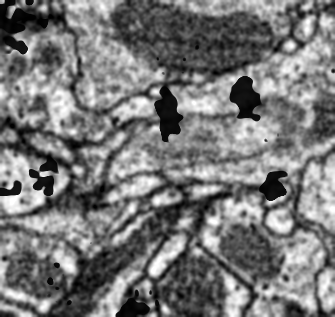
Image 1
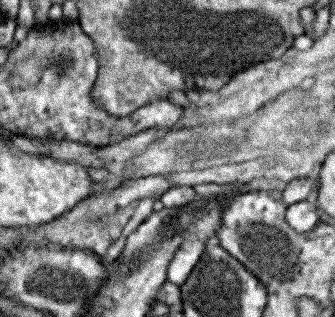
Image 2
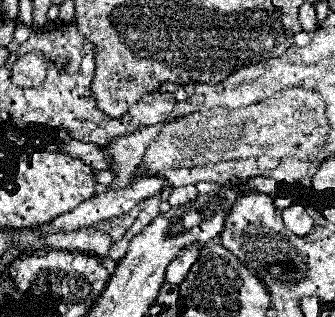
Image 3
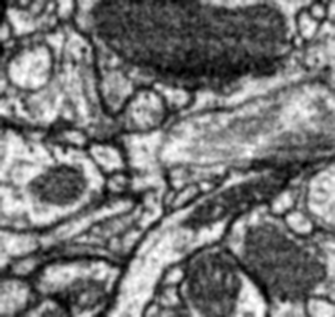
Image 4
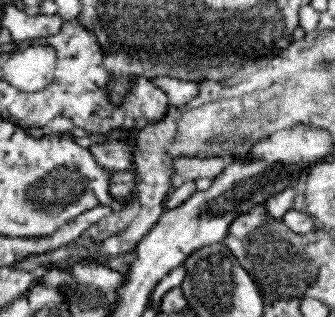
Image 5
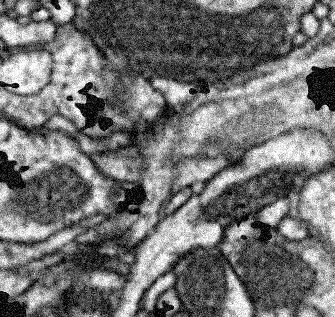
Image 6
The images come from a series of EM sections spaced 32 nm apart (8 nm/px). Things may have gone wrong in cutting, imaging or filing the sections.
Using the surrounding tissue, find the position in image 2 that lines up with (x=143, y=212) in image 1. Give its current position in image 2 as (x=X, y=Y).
(x=155, y=212)

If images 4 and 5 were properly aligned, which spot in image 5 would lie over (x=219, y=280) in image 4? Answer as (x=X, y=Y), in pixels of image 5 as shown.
(x=221, y=277)

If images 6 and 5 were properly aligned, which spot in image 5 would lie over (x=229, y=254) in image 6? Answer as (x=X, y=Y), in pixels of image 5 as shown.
(x=236, y=250)

